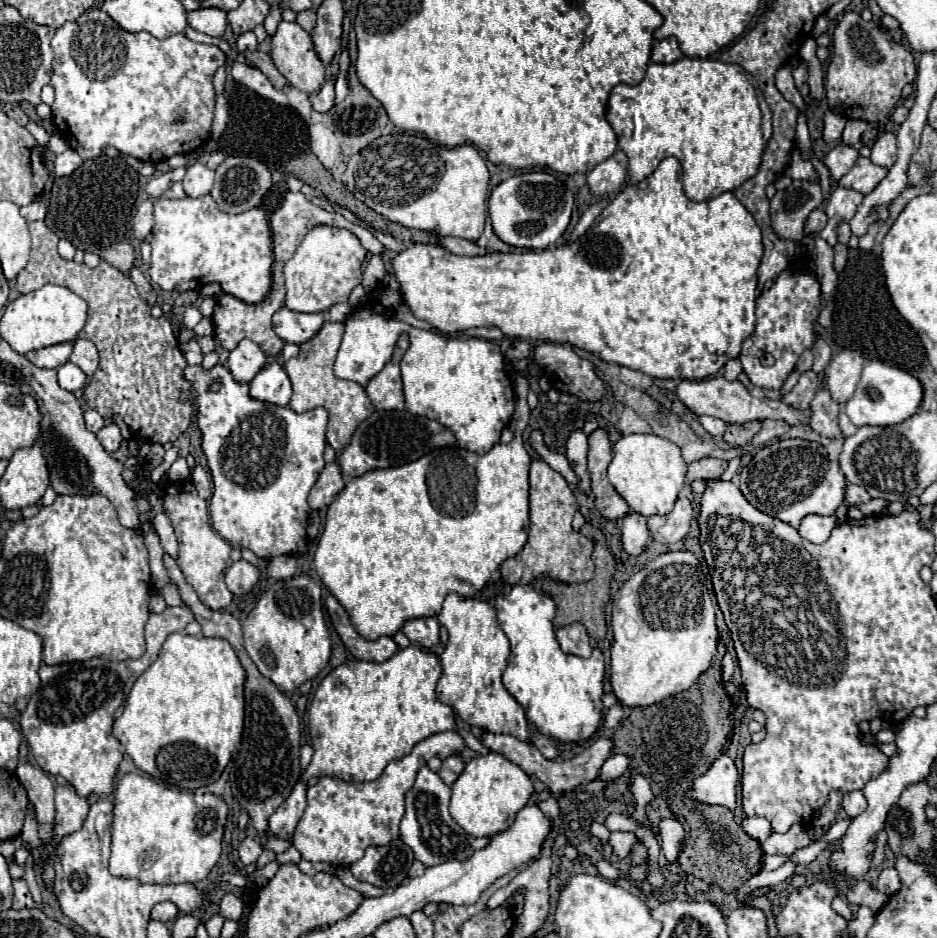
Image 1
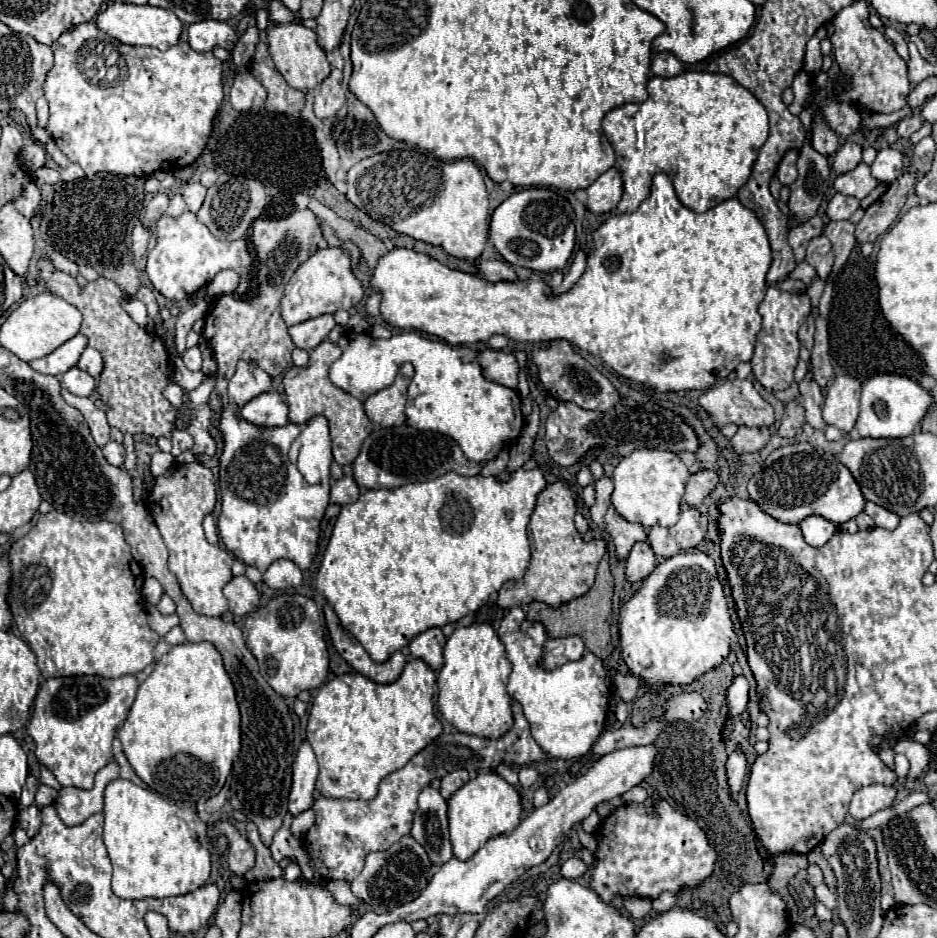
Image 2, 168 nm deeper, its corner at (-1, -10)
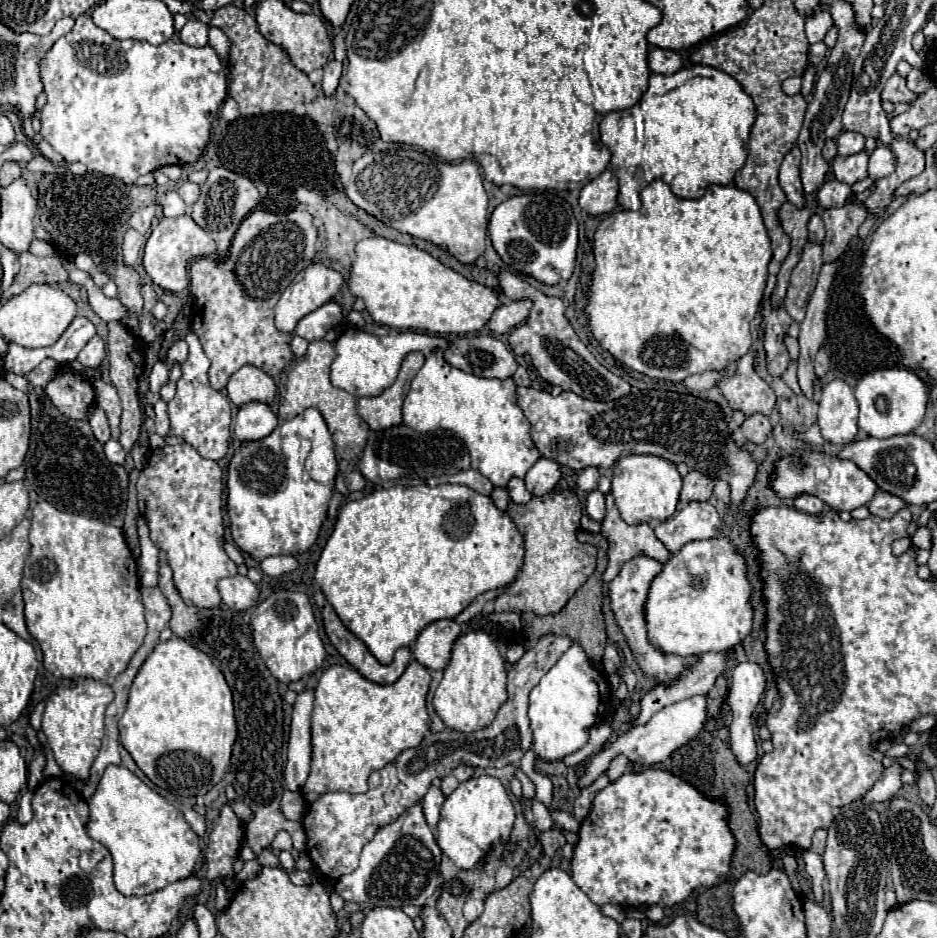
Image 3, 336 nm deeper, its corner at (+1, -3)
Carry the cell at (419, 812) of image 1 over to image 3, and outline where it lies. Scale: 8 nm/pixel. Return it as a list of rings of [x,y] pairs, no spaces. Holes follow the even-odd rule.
[[[431,786],[427,790],[427,794],[425,794],[425,798],[421,800],[425,818],[427,818],[427,822],[429,822],[431,828],[435,828],[437,822],[439,822],[439,810],[441,810],[443,802],[445,802],[445,796],[443,796],[443,792],[437,786]]]

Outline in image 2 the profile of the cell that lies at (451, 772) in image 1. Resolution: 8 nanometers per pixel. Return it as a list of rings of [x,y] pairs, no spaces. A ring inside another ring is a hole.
[[[457,769],[457,771],[451,771],[447,773],[443,779],[441,779],[441,795],[443,799],[449,799],[461,785],[465,785],[469,781],[469,775],[465,769]]]

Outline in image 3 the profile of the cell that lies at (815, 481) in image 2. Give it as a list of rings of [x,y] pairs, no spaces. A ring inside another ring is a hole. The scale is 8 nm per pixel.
[[[799,452],[799,454],[787,454],[777,462],[777,470],[771,478],[771,486],[777,492],[779,498],[793,500],[793,496],[799,496],[801,492],[813,492],[813,496],[819,496],[827,506],[833,510],[855,510],[859,506],[869,504],[869,500],[875,496],[879,486],[851,460],[839,460],[837,456],[825,456],[823,452]]]

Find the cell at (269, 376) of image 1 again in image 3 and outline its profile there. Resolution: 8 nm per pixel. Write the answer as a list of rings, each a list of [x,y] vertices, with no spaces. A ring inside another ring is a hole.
[[[251,402],[239,408],[233,436],[239,442],[251,442],[261,440],[269,436],[277,428],[279,420],[273,414],[273,410],[263,402]]]

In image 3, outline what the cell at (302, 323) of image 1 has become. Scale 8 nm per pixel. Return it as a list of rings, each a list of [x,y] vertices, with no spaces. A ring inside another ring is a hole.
[[[327,302],[321,308],[317,308],[315,312],[307,314],[303,320],[299,320],[295,334],[305,338],[307,342],[315,342],[315,340],[321,340],[341,320],[343,320],[341,306],[337,302]]]

